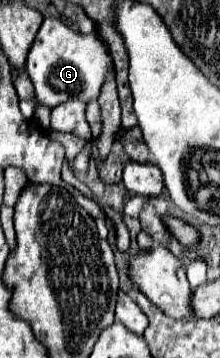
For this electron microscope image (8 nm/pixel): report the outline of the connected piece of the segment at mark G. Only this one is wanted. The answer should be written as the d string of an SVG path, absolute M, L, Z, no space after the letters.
M45 17L43 25L27 55L27 75L35 87L37 101L55 107L65 101L79 99L83 103L97 101L107 75L113 71L113 57L109 45L97 33L83 35L73 31L57 17Z

